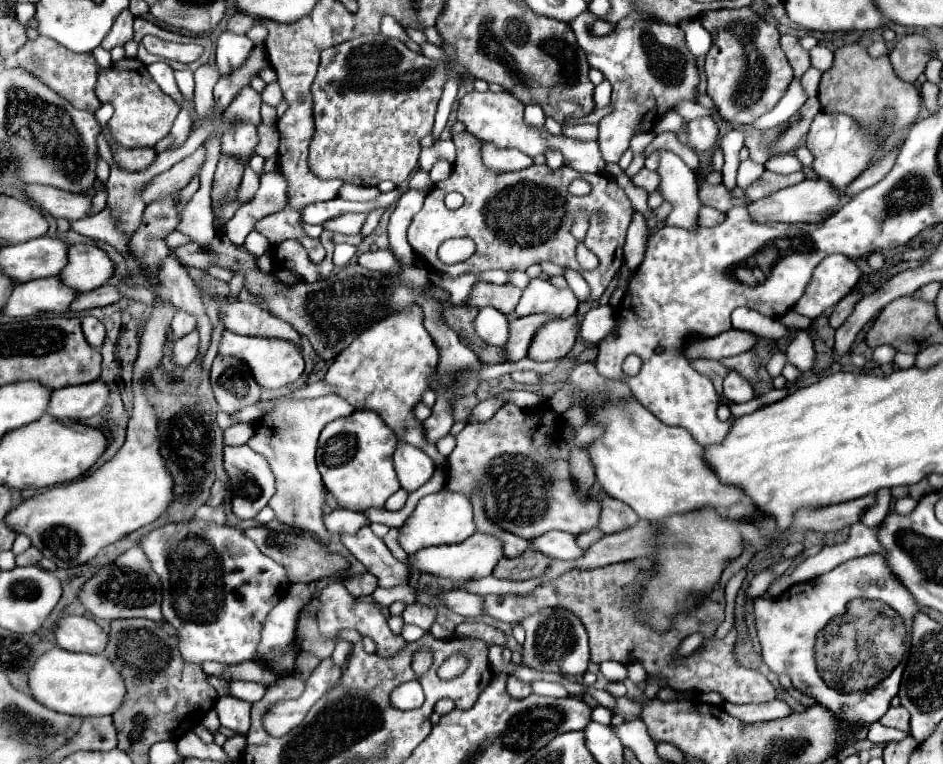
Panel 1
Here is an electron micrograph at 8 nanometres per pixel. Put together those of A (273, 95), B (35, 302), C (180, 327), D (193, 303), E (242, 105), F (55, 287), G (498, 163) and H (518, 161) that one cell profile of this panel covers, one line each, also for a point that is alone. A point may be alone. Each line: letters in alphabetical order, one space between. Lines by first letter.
A
B F
C
D
E
G H

